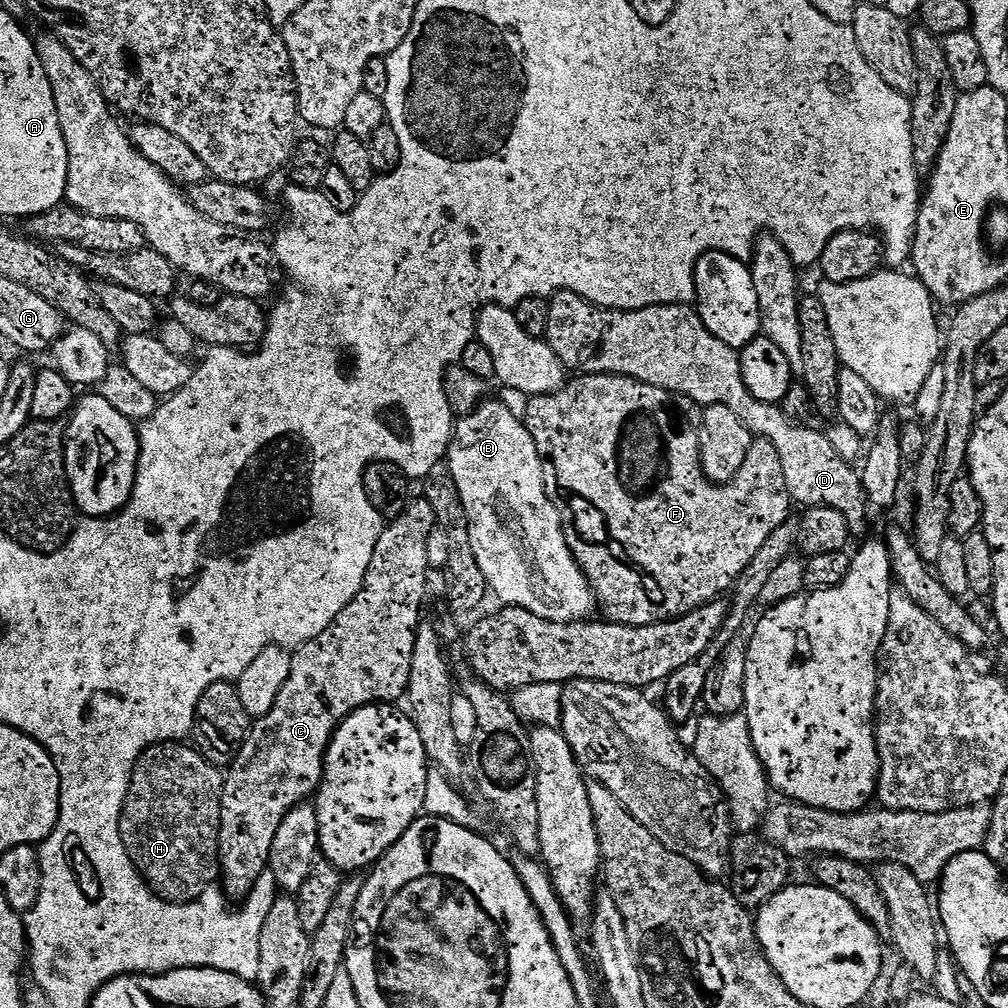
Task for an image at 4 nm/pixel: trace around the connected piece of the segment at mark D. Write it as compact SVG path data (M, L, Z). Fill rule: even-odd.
M558 292L547 301L548 304L548 345L558 354L565 369L580 368L581 373L595 374L608 372L612 376L629 376L638 382L646 382L650 386L658 386L662 390L676 396L685 395L705 406L721 404L734 410L753 437L768 440L778 450L782 458L783 473L786 474L788 493L797 505L804 504L805 509L818 506L830 506L838 510L848 520L853 533L860 534L864 528L864 519L868 516L870 505L864 493L864 482L859 471L856 472L849 461L844 460L831 445L830 438L819 432L815 426L799 423L783 411L780 406L758 402L750 390L746 390L746 382L742 378L742 366L737 349L726 346L702 322L700 313L695 307L687 304L663 304L650 306L633 312L619 312L613 308L600 308L590 304L573 292Z

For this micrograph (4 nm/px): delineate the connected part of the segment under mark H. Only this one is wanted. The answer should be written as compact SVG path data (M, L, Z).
M173 742L170 744L155 744L150 746L138 758L138 762L132 771L130 778L130 786L126 794L126 802L124 809L120 815L120 833L122 834L122 842L126 846L126 854L130 854L130 862L134 862L134 866L140 872L140 877L148 883L149 888L156 896L160 896L166 902L171 904L189 904L194 902L210 887L213 887L221 879L220 864L220 846L219 831L222 830L222 798L225 781L225 773L221 771L217 765L208 759L203 751L200 752L196 748L191 748L188 742Z

